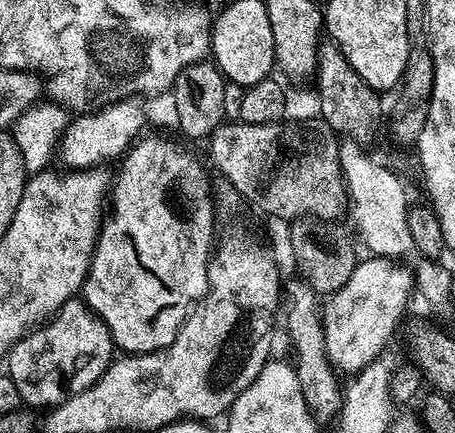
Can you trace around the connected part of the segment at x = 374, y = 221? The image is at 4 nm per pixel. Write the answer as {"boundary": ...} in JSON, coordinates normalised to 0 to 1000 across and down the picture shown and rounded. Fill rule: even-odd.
{"boundary":[[[763,321],[745,344],[745,381],[763,453],[767,497],[789,524],[789,547],[807,564],[807,584],[826,594],[895,598],[914,591],[908,543],[899,543],[895,487],[899,462],[877,409],[859,390],[848,390],[833,372],[822,372],[811,356],[798,353],[791,333]]]}

